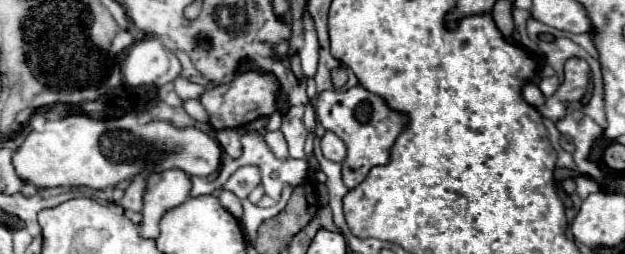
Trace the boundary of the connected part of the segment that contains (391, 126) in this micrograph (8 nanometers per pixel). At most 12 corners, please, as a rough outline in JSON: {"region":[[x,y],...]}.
{"region":[[362,85],[322,91],[316,117],[346,143],[342,179],[388,163],[408,123]]}

